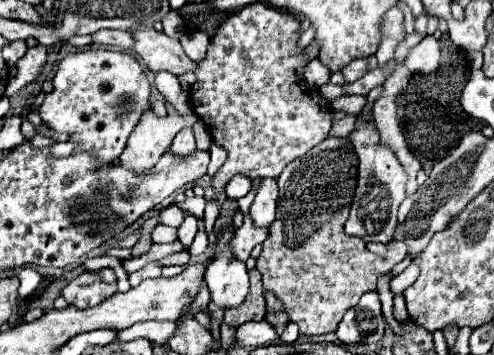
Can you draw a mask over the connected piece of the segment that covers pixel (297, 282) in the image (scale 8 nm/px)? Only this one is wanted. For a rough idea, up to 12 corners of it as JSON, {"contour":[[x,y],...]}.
{"contour":[[324,139],[278,177],[256,269],[302,335],[406,257],[344,233],[358,163]]}

